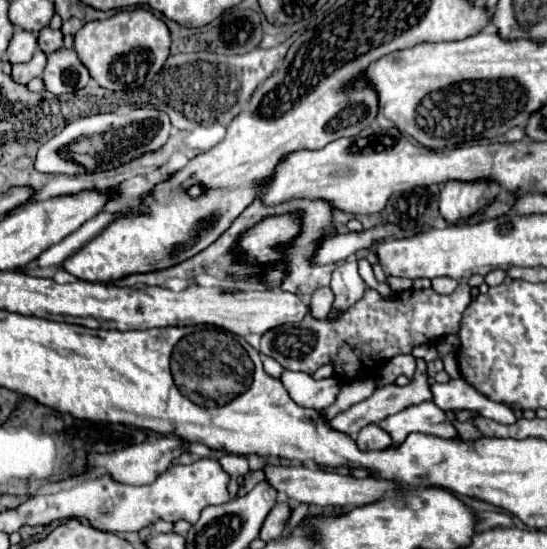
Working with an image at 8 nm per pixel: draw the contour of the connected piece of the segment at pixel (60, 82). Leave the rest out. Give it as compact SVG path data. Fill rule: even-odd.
M59 48L47 56L47 66L43 70L43 84L45 90L53 92L55 96L71 94L87 86L89 82L87 68L79 62L75 50Z

